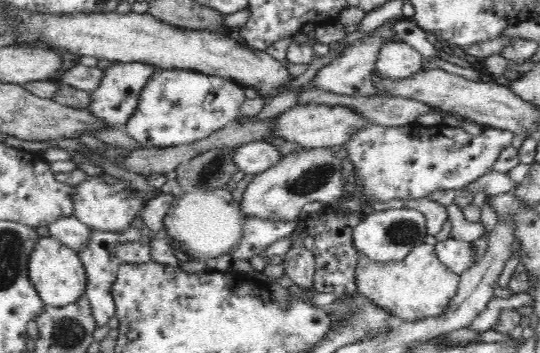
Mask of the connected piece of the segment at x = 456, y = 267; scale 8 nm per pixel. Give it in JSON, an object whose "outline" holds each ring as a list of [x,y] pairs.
{"outline":[[[448,238],[443,241],[437,241],[434,247],[440,261],[455,274],[460,275],[474,265],[471,243]]]}

